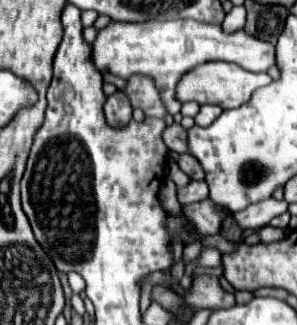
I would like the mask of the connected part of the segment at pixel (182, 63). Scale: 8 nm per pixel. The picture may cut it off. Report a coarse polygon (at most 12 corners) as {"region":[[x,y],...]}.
{"region":[[194,19],[110,23],[96,69],[154,77],[170,115],[176,85],[208,61],[274,65],[274,45]]}

